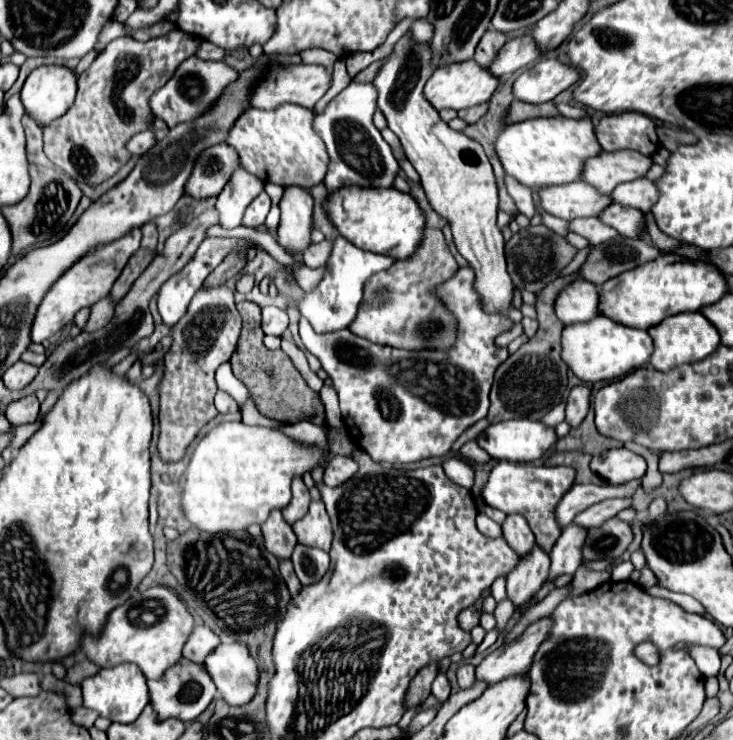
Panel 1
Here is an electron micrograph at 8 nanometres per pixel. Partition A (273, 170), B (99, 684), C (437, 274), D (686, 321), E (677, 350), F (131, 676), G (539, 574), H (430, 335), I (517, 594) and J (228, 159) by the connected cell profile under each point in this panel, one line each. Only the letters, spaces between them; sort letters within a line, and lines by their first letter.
A
B F
C H
D E
G I
J

